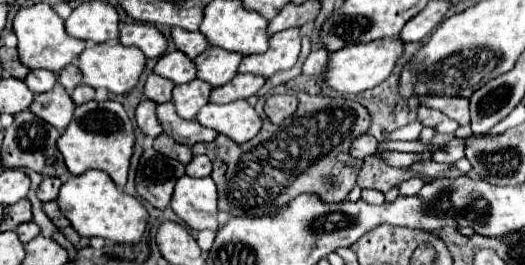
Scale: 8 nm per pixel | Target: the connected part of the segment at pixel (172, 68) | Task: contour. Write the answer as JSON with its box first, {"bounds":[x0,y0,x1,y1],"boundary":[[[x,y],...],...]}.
{"bounds":[153,51,195,83],"boundary":[[[171,51],[157,61],[157,65],[153,67],[153,73],[173,83],[189,83],[195,79],[195,65],[181,51]]]}

